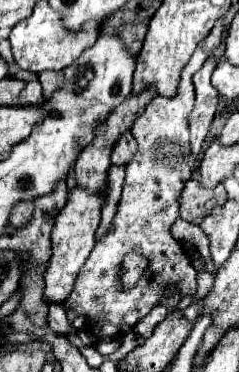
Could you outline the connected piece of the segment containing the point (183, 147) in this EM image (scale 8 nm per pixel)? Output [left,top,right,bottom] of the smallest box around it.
[63,23,223,337]

